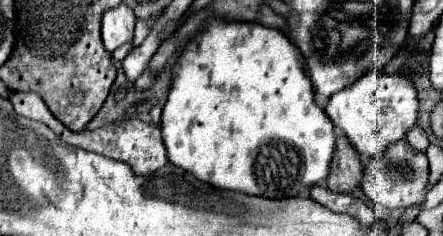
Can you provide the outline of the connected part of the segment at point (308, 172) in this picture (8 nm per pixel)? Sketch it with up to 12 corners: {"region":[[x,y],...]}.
{"region":[[211,19],[171,69],[169,161],[283,199],[335,145],[297,47]]}

